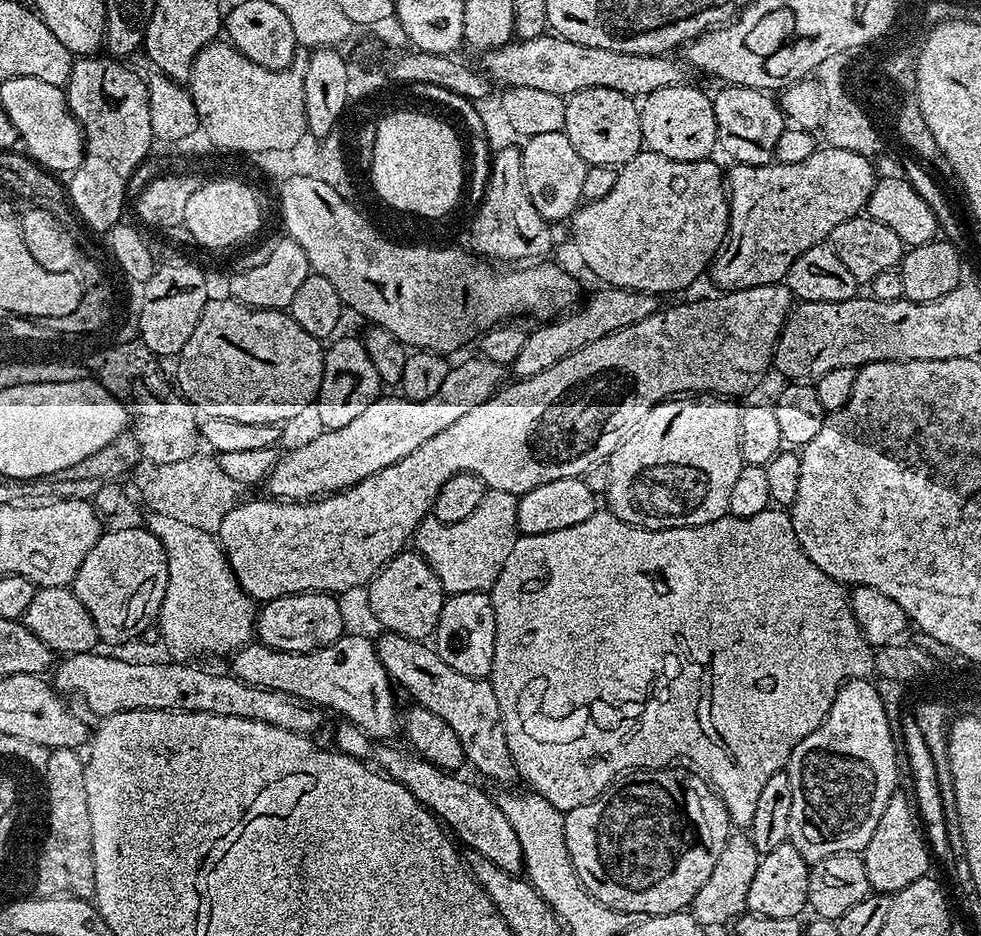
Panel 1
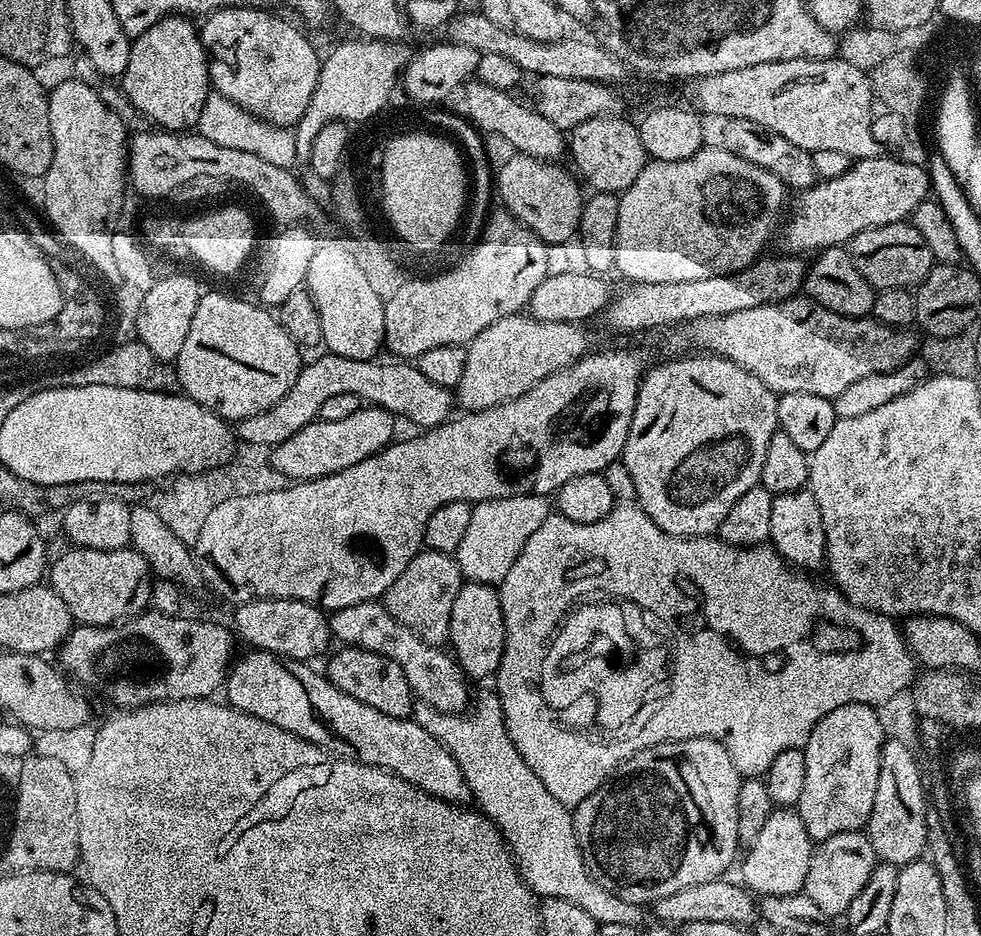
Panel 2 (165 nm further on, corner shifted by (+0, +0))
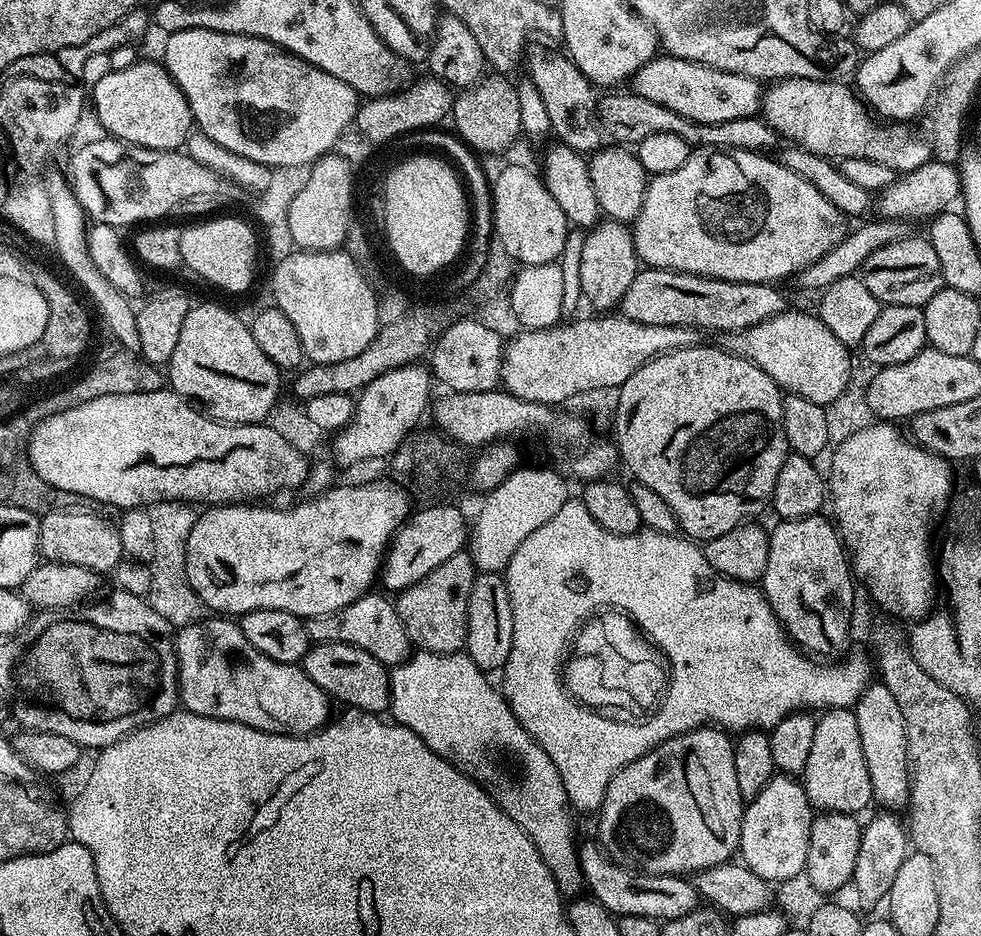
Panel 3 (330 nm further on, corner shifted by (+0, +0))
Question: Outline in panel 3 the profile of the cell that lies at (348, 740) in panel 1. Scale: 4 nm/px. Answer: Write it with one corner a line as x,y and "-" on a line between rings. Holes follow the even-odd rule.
203,618
181,627
175,633
176,665
180,675
180,704
183,711
202,714
206,718
229,720
254,730
273,732
279,736
309,736
329,723
333,701
310,678
303,667
283,664
250,646
239,623
232,618

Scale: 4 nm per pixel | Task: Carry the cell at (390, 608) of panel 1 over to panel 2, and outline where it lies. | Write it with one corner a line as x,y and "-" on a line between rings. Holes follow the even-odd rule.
421,550
410,562
410,566
406,566
406,570
402,570
402,574
398,574
398,578
394,578
394,582
384,592
382,603
395,620
402,622
402,626
406,626
406,630
418,634
418,638
422,638
422,642
444,646
448,644
450,610
454,610
454,598
458,598
461,583
460,567
456,564
455,555
447,552

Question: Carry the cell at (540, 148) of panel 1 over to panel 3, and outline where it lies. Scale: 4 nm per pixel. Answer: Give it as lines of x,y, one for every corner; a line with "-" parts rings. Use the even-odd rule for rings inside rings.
512,164
494,176
490,187
494,231
503,237
503,244
515,263
525,266
559,261
570,225
543,179
520,164

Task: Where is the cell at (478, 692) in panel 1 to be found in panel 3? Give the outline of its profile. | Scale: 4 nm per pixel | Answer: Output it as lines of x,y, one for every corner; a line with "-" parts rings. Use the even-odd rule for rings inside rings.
376,595
358,598
350,602
350,606
342,606
342,610
329,616
311,617
307,621
309,641
358,646
358,650
374,654
374,658
378,658
378,662
385,666
403,664
414,651
412,639
408,636
406,626
402,626
402,618
398,618
395,603
387,595

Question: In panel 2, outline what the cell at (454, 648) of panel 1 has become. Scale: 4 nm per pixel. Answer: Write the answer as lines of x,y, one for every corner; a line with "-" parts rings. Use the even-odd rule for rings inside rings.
461,583
458,598
454,598
454,610
450,610
448,644
451,655
465,677
473,681
495,677
502,662
504,649
504,619
499,591
491,584

